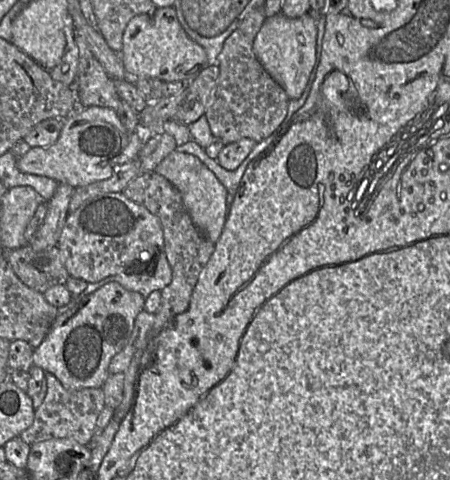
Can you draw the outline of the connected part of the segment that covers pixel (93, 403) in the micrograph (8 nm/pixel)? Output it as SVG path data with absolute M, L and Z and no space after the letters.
M51 373L45 374L47 392L42 404L35 410L32 425L20 435L25 443L32 446L35 443L51 439L73 439L83 446L90 446L97 419L105 405L102 388L84 388L70 390Z

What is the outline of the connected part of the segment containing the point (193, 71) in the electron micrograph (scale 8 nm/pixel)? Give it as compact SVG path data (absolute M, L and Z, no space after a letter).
M173 6L133 17L127 24L119 53L130 78L149 77L162 82L190 82L207 63L205 49L192 40L178 21Z

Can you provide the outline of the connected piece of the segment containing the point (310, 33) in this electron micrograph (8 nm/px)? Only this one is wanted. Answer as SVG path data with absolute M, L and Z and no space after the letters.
M281 12L266 18L254 41L253 52L271 76L286 92L288 98L298 99L307 84L315 62L317 22L308 13L288 18Z

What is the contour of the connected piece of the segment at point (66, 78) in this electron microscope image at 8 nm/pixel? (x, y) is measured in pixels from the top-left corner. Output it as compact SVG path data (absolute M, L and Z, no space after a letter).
M71 15L65 17L66 46L59 63L50 70L51 77L67 86L75 86L78 72L79 50L74 40L75 28Z

